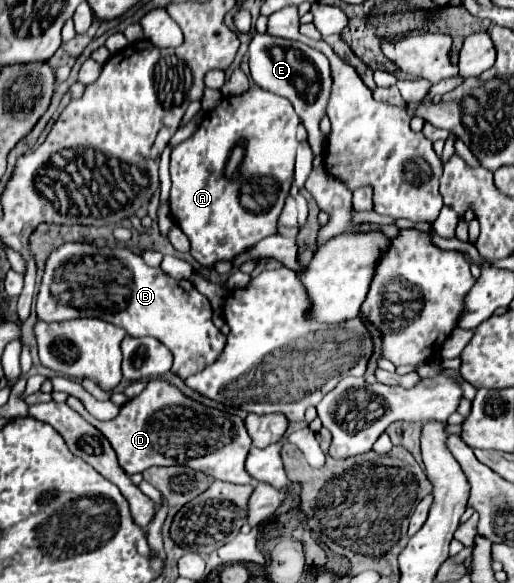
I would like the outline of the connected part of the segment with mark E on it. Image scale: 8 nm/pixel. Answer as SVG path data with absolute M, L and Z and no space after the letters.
M255 34L249 44L249 68L251 78L257 86L277 96L283 96L293 104L295 112L303 120L303 126L307 128L309 146L313 148L315 154L321 154L325 136L319 130L319 120L325 114L327 98L331 92L329 60L321 52L305 46L303 42L275 38L271 34Z

